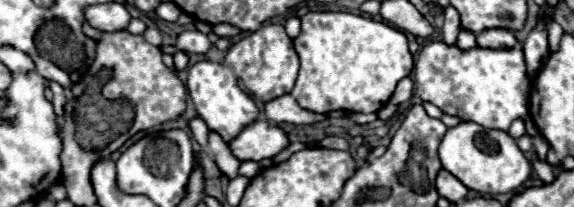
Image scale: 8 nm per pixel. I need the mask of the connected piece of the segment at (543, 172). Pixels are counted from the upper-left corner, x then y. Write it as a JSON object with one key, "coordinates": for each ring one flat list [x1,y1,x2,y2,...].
{"coordinates":[[532,152,532,166,534,166,534,170,536,170,538,178,540,178,544,184,550,184,550,182,556,178,556,174,554,174,552,166,550,166,548,162,540,162,540,160,534,156,534,152]]}

